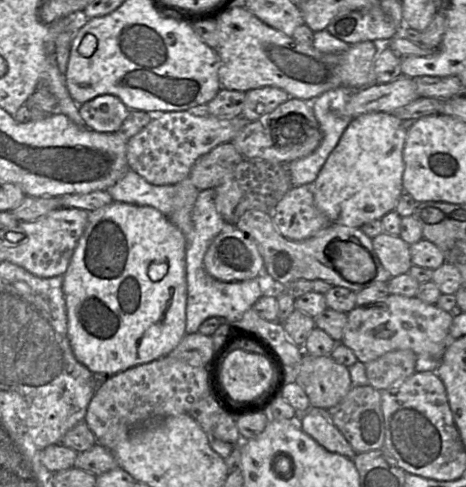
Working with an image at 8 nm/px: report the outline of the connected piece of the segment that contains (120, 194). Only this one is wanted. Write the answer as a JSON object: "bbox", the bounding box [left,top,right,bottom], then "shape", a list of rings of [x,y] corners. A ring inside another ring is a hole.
{"bbox":[106,169,174,216],"shape":[[[128,169],[124,176],[114,185],[110,186],[106,191],[116,202],[136,204],[139,206],[151,206],[158,209],[165,216],[168,216],[172,210],[174,190],[174,185],[151,184],[135,171]]]}

